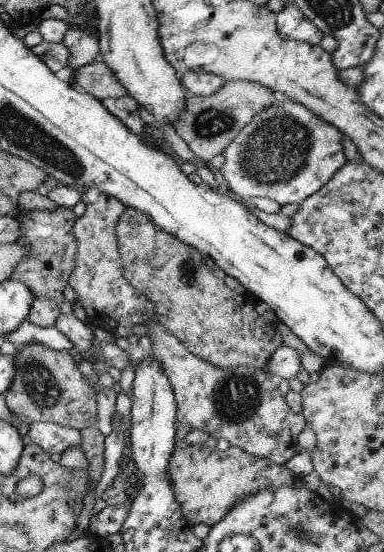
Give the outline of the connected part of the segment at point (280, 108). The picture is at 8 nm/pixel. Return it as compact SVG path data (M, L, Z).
M278 95L263 111L257 112L247 125L226 145L220 154L221 166L217 169L227 182L228 190L241 199L262 197L278 203L299 204L326 184L332 175L347 161L342 153L342 133L331 124L317 117L300 103Z

